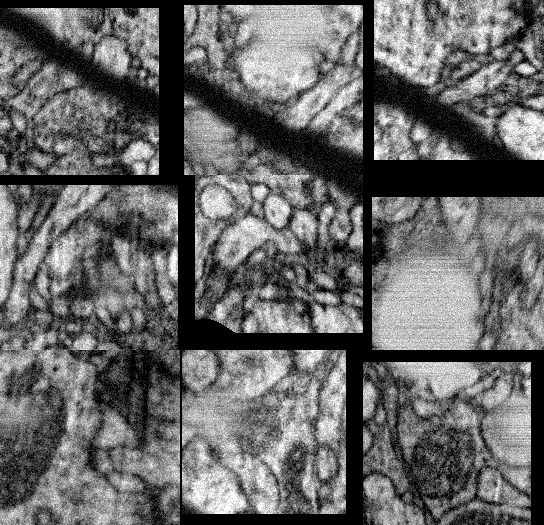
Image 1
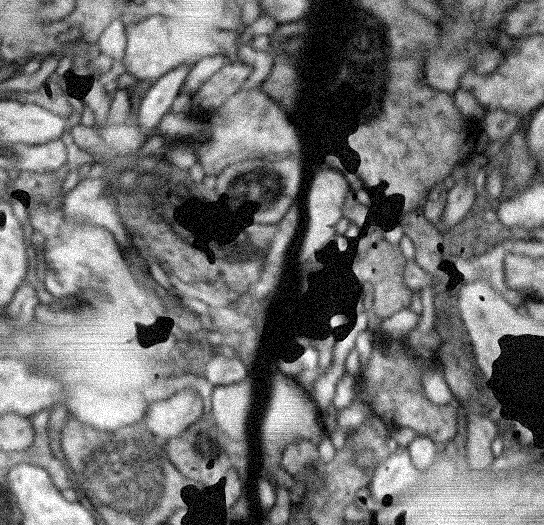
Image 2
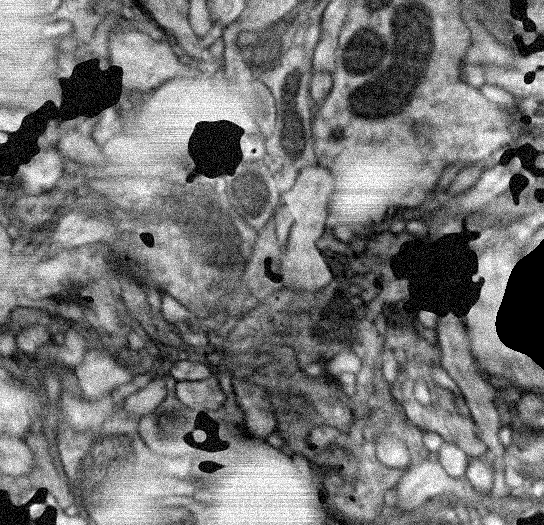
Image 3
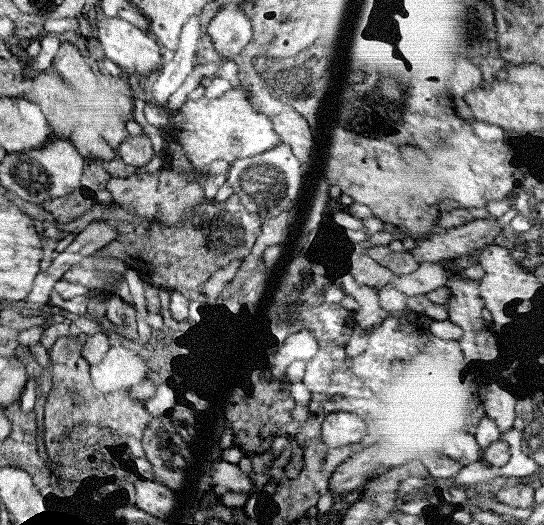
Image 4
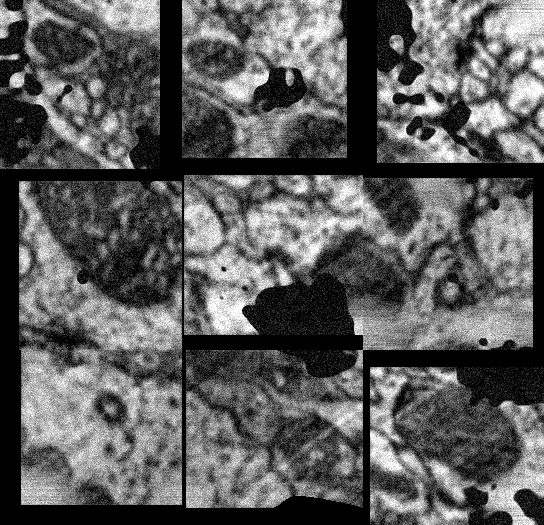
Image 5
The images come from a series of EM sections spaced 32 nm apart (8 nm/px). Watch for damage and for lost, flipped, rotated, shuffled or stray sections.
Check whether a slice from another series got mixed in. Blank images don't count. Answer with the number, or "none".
5

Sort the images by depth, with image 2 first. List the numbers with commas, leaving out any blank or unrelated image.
2, 3, 1, 4

